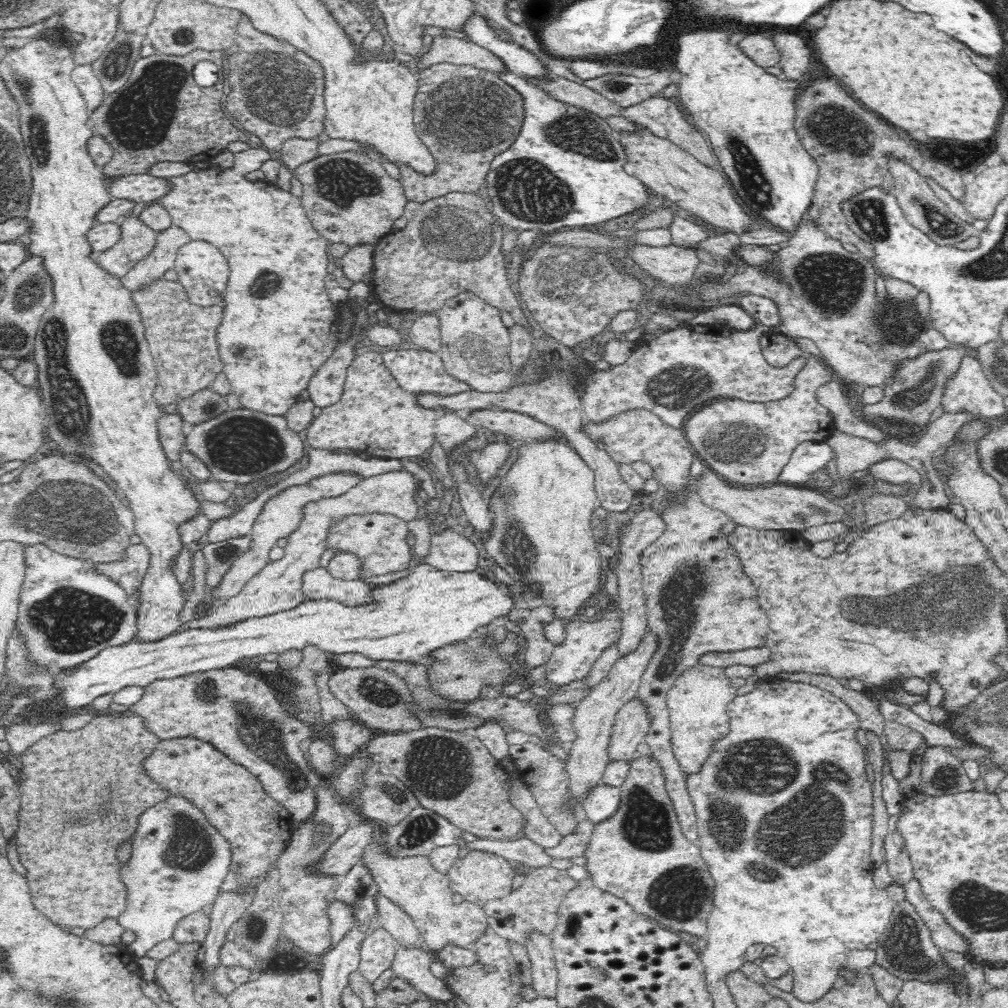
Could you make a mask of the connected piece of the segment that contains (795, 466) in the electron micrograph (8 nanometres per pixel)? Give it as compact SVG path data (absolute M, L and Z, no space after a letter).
M806 440L796 446L776 482L804 484L816 470L826 467L826 463L832 457L834 457L833 451L825 441Z

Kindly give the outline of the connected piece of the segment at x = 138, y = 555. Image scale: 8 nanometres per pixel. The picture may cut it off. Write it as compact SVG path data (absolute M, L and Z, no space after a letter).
M144 543L130 545L126 549L126 558L122 562L99 563L97 571L117 582L130 595L141 588L142 578L150 564L150 551Z

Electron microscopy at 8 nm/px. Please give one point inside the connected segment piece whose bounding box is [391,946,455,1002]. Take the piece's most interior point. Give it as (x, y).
(413, 966)

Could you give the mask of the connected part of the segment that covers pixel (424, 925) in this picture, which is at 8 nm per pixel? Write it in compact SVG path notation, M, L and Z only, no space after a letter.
M380 834L366 848L362 859L378 883L380 894L390 899L396 906L402 908L408 916L412 917L414 925L425 940L425 946L429 946L431 951L440 952L444 948L469 949L471 951L472 946L489 927L483 907L478 906L475 902L470 902L470 900L463 900L458 904L454 903L449 878L432 867L429 857L413 856L394 859L382 847L379 836Z

